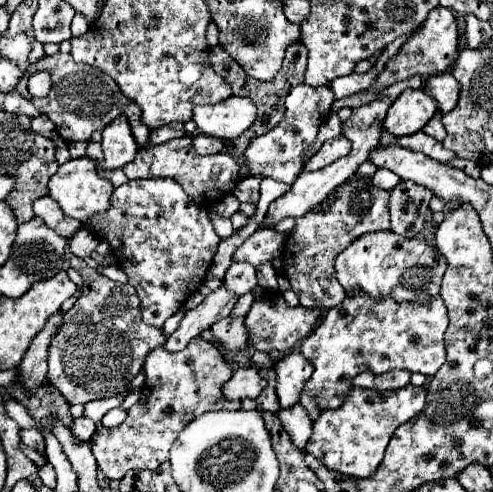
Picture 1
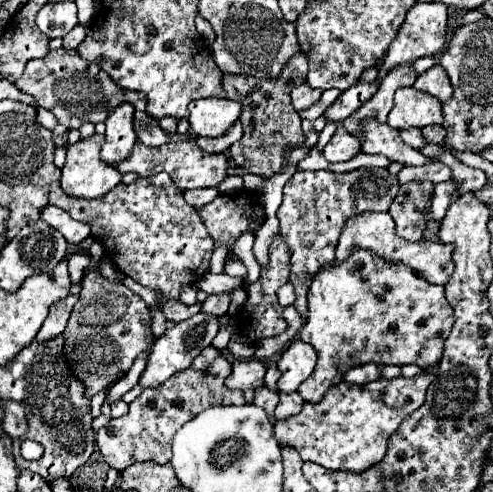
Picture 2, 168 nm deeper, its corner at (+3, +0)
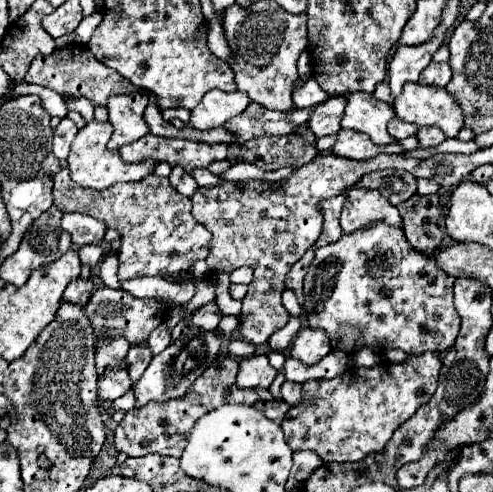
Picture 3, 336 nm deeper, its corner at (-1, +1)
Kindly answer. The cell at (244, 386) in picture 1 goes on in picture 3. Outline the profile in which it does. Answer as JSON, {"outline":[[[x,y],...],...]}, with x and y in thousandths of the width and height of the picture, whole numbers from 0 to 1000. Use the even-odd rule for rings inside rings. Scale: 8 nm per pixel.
{"outline":[[[507,724],[487,732],[487,756],[479,768],[483,789],[544,789],[560,768],[560,752],[548,744],[544,724]]]}

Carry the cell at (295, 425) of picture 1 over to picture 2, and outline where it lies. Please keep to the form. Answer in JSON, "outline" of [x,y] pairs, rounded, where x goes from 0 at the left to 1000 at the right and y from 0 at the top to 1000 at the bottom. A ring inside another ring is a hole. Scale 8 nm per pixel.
{"outline":[[[564,799],[568,803],[568,819],[560,827],[560,852],[580,852],[580,848],[592,848],[600,843],[613,823],[617,823],[617,811],[609,807],[609,799]]]}

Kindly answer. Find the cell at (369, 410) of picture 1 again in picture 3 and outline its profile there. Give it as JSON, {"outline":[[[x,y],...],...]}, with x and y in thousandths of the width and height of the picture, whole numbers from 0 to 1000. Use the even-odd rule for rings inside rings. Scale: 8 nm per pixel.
{"outline":[[[864,715],[856,724],[828,724],[819,740],[775,736],[759,748],[706,748],[706,756],[673,772],[625,772],[613,789],[613,821],[588,829],[572,854],[580,898],[592,915],[641,919],[657,939],[726,939],[742,931],[751,919],[775,919],[787,894],[795,890],[799,874],[876,809],[876,801],[884,797],[892,748],[892,724],[880,715]]]}

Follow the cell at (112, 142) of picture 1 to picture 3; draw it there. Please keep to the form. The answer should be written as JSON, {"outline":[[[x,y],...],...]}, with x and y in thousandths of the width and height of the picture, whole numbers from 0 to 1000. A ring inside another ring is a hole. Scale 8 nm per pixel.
{"outline":[[[247,191],[219,199],[223,252],[231,256],[231,272],[219,289],[223,305],[276,289],[300,272],[300,256],[288,240],[296,211],[300,195],[288,191]]]}

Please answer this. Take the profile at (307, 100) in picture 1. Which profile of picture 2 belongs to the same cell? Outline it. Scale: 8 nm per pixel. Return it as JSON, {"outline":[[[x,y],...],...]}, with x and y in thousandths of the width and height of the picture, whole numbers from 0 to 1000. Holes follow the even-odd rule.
{"outline":[[[617,169],[617,173],[600,177],[596,189],[588,189],[588,193],[592,193],[592,213],[596,213],[596,222],[600,222],[600,226],[613,226],[613,222],[637,213],[637,209],[649,201],[653,185],[649,185],[649,181],[633,181],[625,169]]]}

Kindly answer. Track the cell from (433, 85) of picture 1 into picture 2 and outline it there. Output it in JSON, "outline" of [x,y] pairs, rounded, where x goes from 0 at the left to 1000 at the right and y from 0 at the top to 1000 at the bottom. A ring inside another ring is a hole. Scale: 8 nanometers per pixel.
{"outline":[[[880,132],[876,140],[848,152],[848,161],[840,169],[840,181],[872,189],[884,201],[892,201],[897,209],[905,209],[905,197],[917,193],[917,173],[913,173],[913,161],[909,161],[905,144],[897,140],[897,132]]]}

